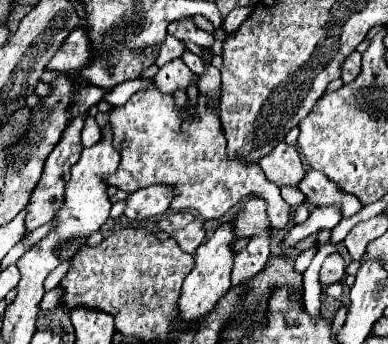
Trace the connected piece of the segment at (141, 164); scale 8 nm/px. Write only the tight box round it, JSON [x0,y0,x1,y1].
[96,86,292,228]

